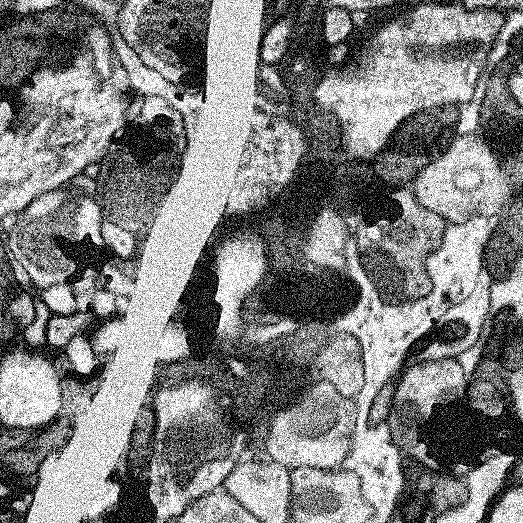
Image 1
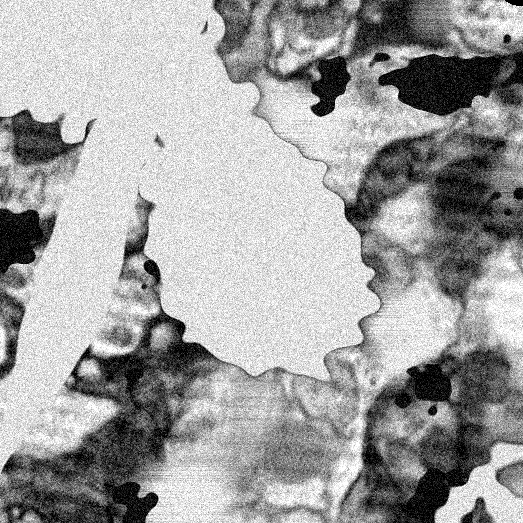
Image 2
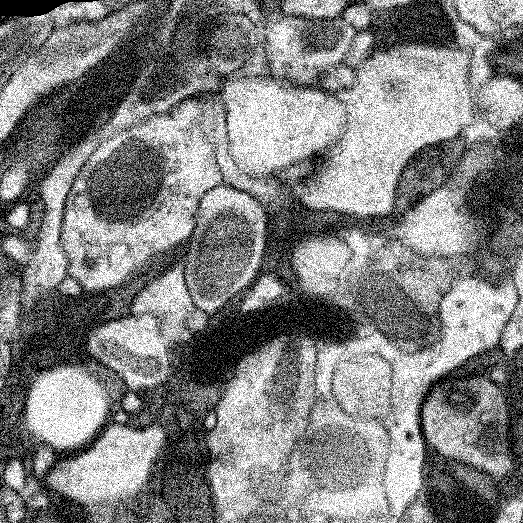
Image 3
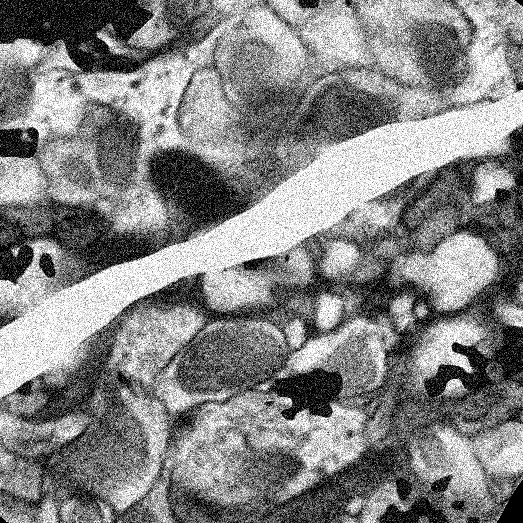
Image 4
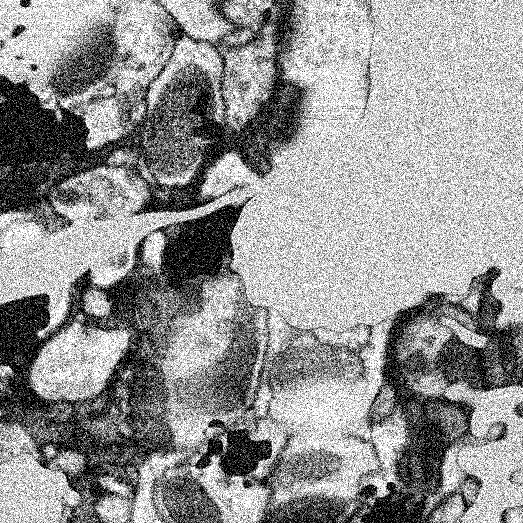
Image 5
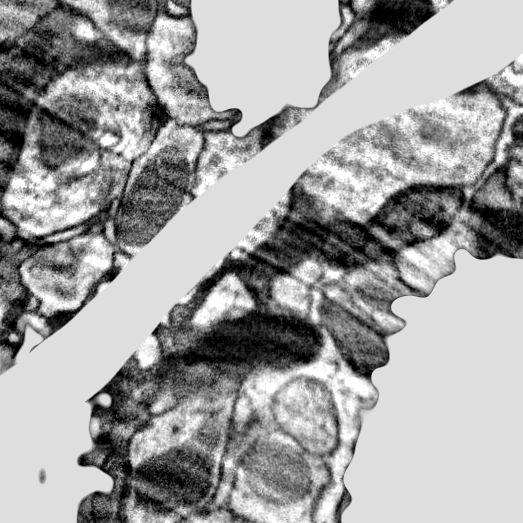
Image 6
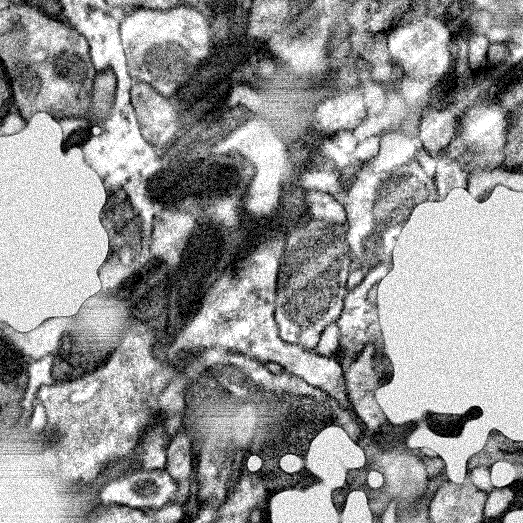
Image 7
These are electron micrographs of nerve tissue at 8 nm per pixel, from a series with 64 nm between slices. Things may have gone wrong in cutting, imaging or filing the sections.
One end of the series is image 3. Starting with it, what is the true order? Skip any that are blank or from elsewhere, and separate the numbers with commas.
3, 2, 5, 6, 4, 1, 7

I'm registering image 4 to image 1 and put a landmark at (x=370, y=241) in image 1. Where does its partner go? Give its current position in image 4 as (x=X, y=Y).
(x=105, y=180)

